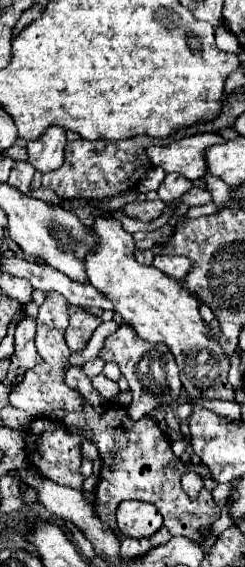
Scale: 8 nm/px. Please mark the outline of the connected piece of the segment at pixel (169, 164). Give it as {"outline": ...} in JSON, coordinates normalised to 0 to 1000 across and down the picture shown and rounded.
{"outline":[[[829,235],[788,242],[747,242],[682,259],[608,259],[600,277],[633,295],[665,295],[682,305],[731,305],[771,319],[829,316],[845,305],[837,266],[861,256],[918,252],[927,245],[886,235]]]}

